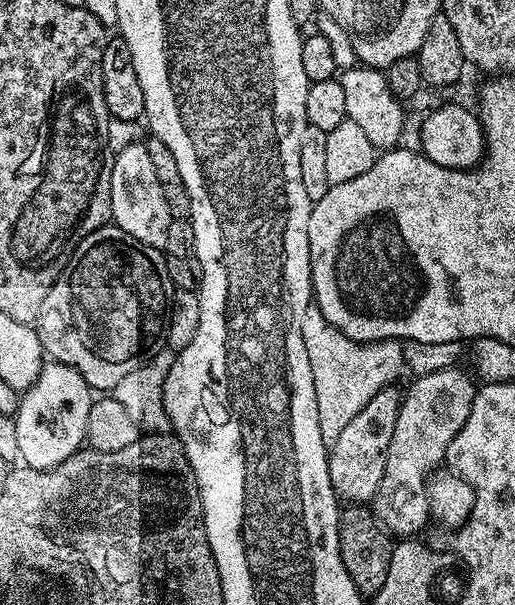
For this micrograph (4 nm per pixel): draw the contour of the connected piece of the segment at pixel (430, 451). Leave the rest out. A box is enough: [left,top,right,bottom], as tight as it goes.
[369,369,476,539]

